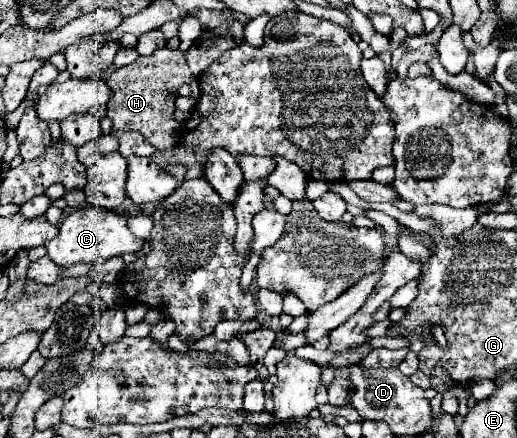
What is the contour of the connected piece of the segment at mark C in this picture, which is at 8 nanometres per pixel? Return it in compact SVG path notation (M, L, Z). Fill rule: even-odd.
M82 207L74 213L70 213L62 221L58 235L46 243L48 257L60 267L70 267L70 265L76 265L82 261L102 263L116 255L140 251L146 241L142 241L130 233L130 229L126 225L126 217L130 217L126 211L108 211L108 209L98 209L98 207Z

